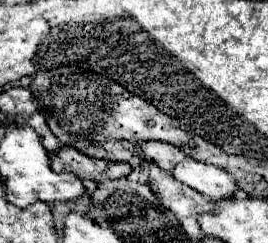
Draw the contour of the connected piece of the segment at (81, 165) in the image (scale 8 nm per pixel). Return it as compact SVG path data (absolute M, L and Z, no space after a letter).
M61 146L55 154L51 154L51 168L55 172L73 172L81 180L105 180L105 178L121 178L131 172L131 164L125 162L105 162L99 158L89 158L87 154L71 148Z

